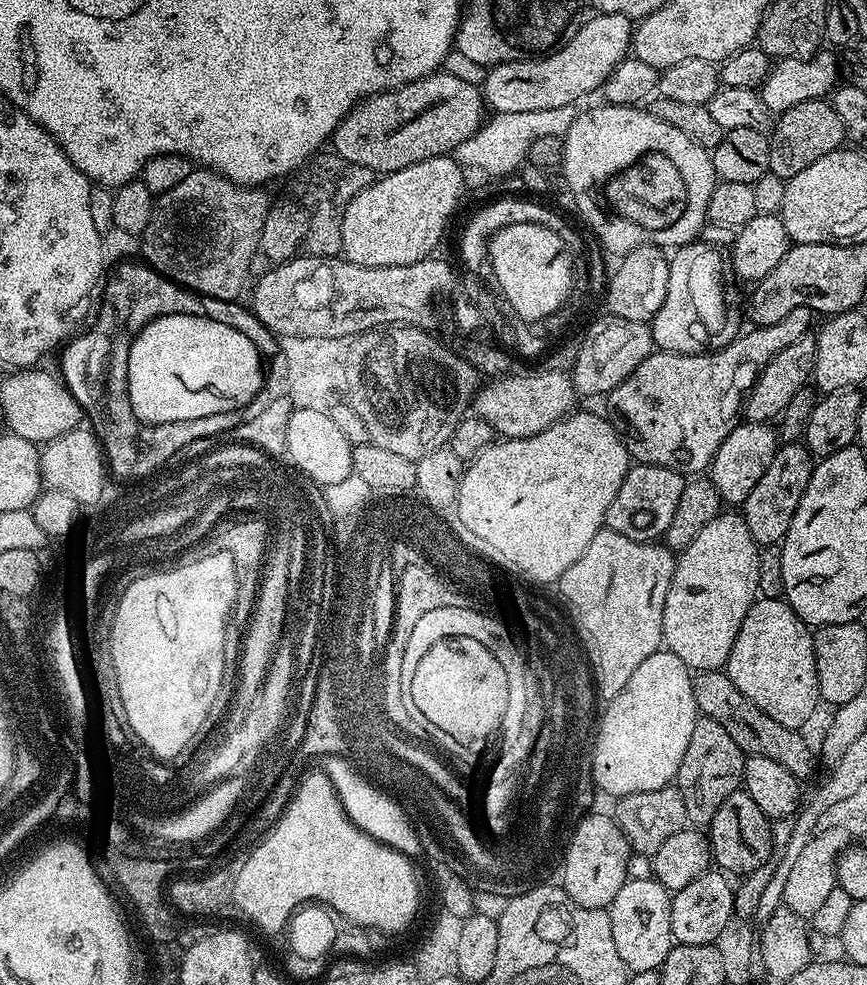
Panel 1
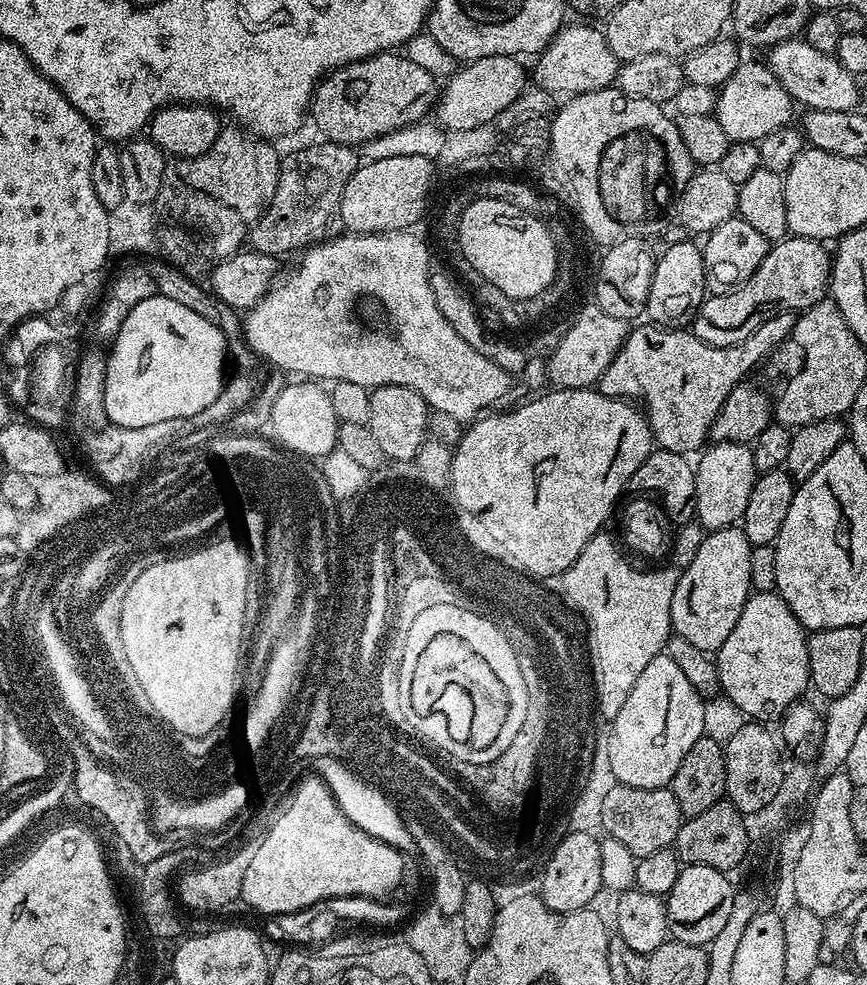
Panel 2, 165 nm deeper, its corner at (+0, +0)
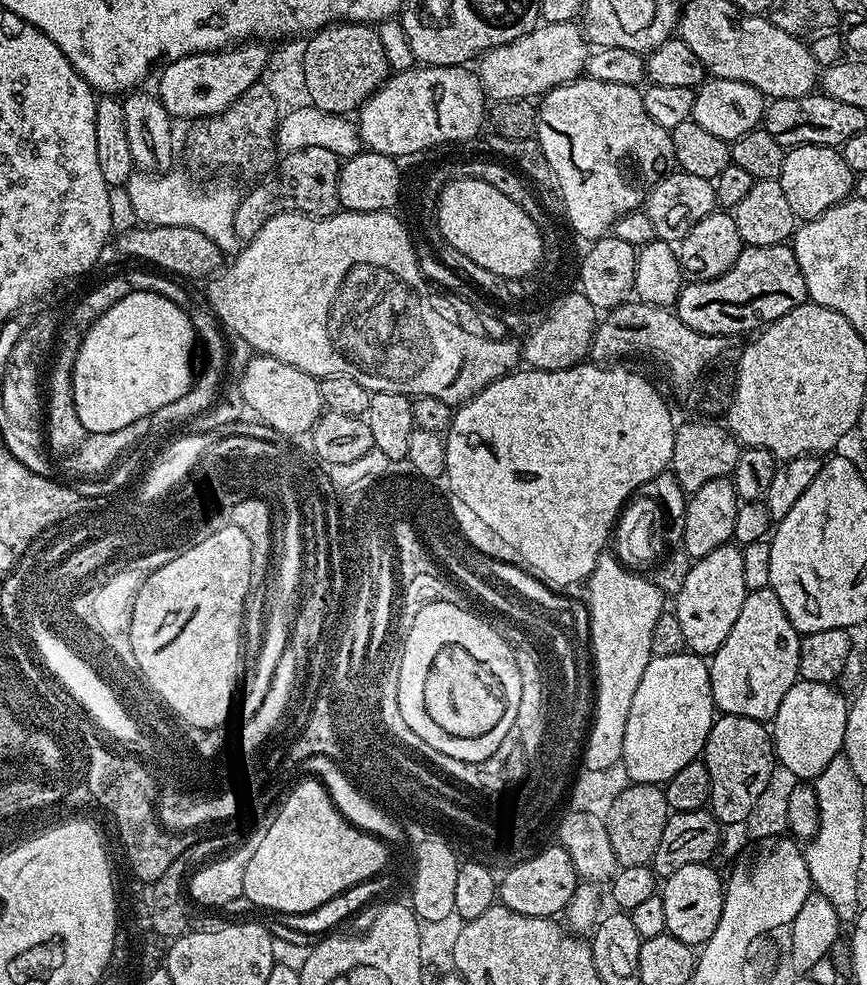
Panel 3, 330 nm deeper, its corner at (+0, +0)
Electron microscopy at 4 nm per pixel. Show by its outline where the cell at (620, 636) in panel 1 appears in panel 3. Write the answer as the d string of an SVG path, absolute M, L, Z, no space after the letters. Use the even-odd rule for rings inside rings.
M605 554L598 558L592 573L588 575L586 587L588 598L588 634L592 636L590 660L594 665L594 711L591 713L590 727L583 743L582 764L589 772L607 773L615 769L622 760L622 738L626 738L626 717L630 714L630 702L634 702L634 690L642 673L653 658L652 639L654 626L666 610L665 593L658 590L647 575L625 567L615 555Z

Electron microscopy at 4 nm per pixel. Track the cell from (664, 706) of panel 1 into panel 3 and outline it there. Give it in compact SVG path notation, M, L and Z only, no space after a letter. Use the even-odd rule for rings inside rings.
M687 650L678 654L653 656L642 679L638 682L638 690L634 690L634 702L630 702L630 714L626 717L626 738L622 738L622 769L634 784L668 783L682 766L697 759L704 751L704 743L712 729L714 705L710 690L709 661Z

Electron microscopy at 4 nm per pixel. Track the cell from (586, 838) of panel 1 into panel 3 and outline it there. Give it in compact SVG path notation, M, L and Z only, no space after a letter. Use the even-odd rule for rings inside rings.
M545 846L536 856L507 869L498 880L498 900L518 914L556 918L567 909L578 877L570 854L559 846Z

